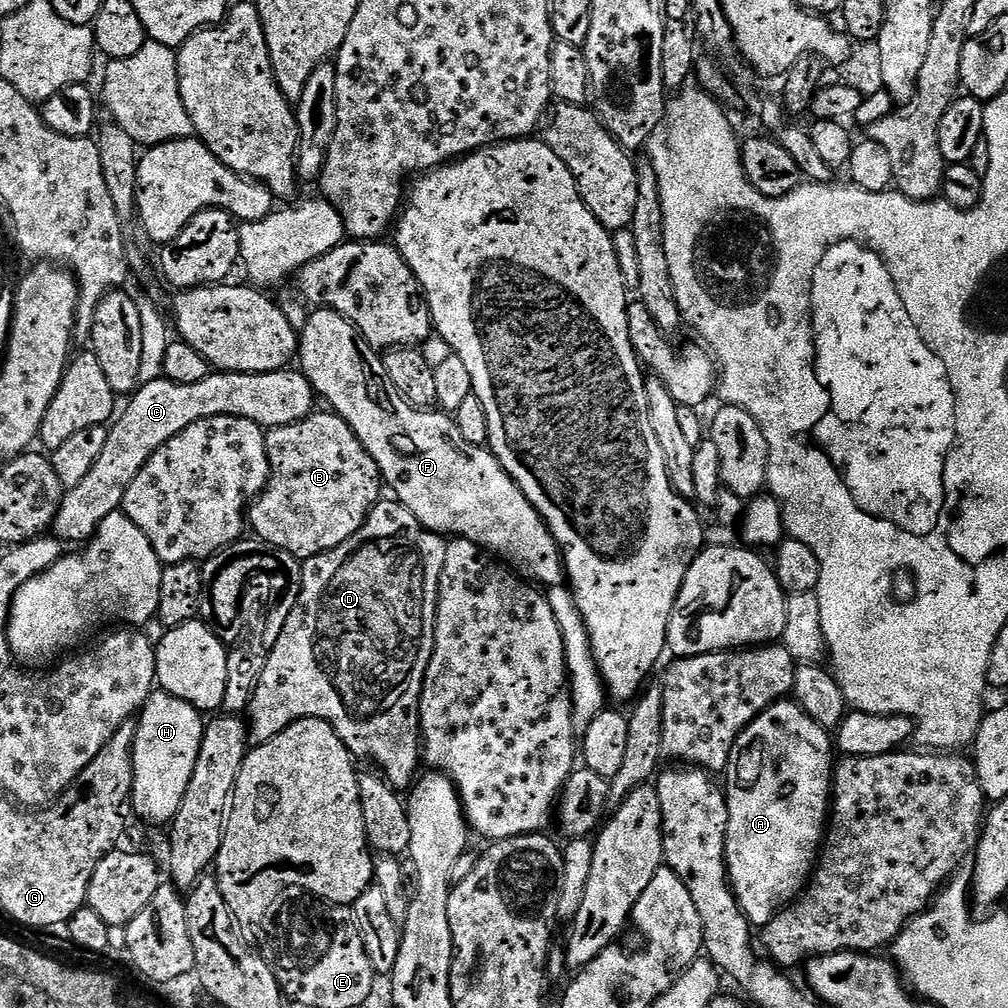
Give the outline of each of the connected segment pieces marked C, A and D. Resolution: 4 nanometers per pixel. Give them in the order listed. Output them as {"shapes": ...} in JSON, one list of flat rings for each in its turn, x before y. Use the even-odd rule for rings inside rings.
{"shapes":[[[299,370,278,372,221,372,213,371,200,382,183,384,161,378,141,384,125,410,108,428,106,447,102,458,94,462,94,470,78,482,78,486,67,489,54,518,50,532,55,539,68,546,80,546,92,539,92,535,110,518,110,514,121,511,126,494,126,486,134,482,138,470,150,462,150,458,163,444,170,442,186,426,206,418,233,416,246,418,259,424,261,428,281,428,296,420,311,416,318,404,312,384],[316,404,316,405,315,405],[68,543,68,544,67,544]],[[792,698,779,700,777,704,771,704,766,711,758,714,758,718,754,718,754,722,750,722,750,726,746,726,746,730,742,730,742,734,738,734,738,738,730,750,726,769,726,777,728,776,726,795,730,822,726,830,726,858,724,861,728,864,728,881,732,883,732,893,736,895,736,901,740,903,740,909,744,912,744,917,748,919,748,923,752,925,753,929,764,928,766,922,770,922,770,918,774,918,780,909,787,908,793,900,803,893,818,863,818,857,822,851,822,841,826,835,826,825,830,819,832,781,834,779,832,752,834,753,834,740,829,729,814,722,814,718,810,718,810,714,806,714,806,710,802,710]],[[392,498,381,499,368,513,366,522,342,546,329,552,303,561,300,573,302,586,294,597,290,614,284,619,282,630,271,641,272,653,267,653,262,678,258,678,258,686,254,690,254,698,248,706,246,724,250,729,250,740,253,745,265,744,282,730,286,730,294,722,306,718,324,720,342,738,353,757,373,760,377,764,379,775,391,788,397,790,411,789,418,779,422,768,422,737,420,734,420,695,424,689,426,670,430,666,430,658,434,650,434,634,436,633,436,596,440,593,440,575,446,562,446,540,439,532,430,532,424,528,410,510]]]}

